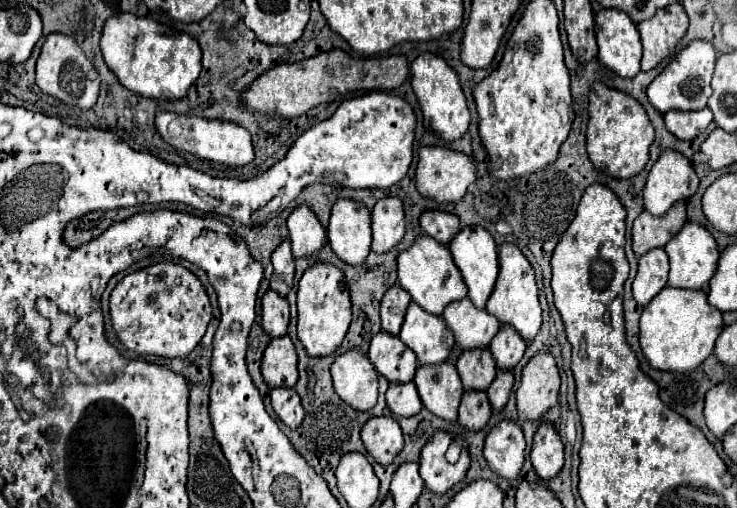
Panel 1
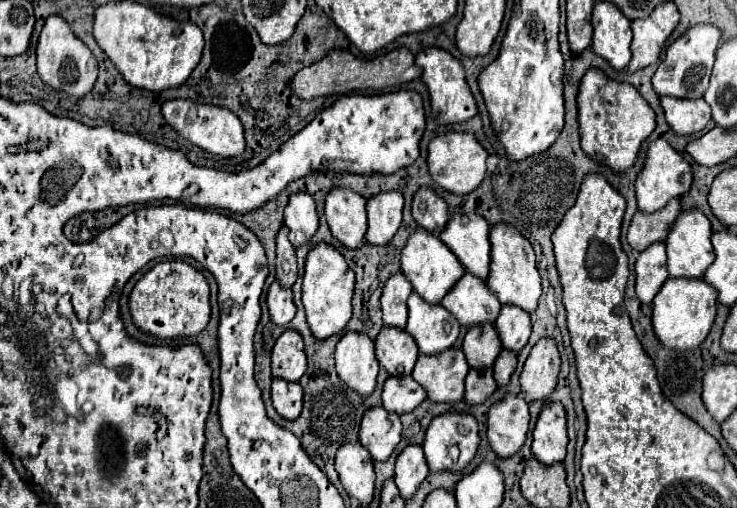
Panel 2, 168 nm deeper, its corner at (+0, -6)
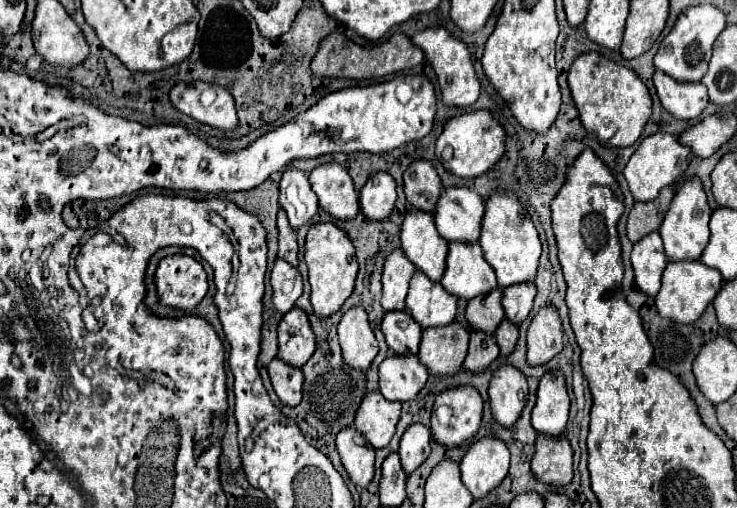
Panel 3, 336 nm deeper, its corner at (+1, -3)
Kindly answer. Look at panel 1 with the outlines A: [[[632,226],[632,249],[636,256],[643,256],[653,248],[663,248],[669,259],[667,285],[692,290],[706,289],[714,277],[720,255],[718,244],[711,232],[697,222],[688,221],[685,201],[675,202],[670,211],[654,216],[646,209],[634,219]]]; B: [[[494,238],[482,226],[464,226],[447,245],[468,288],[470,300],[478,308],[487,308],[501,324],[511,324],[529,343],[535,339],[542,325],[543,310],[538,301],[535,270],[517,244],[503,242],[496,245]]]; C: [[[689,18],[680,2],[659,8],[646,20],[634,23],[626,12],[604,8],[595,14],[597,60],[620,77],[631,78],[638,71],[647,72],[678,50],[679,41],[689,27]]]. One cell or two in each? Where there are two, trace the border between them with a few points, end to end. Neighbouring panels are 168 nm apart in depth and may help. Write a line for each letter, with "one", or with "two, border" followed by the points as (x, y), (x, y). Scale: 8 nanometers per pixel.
A: two, border (687, 220), (675, 234), (663, 247)
B: two, border (498, 246), (496, 249), (497, 276), (493, 283), (492, 291), (484, 304), (485, 306)
C: two, border (636, 23), (635, 27), (642, 46), (639, 62), (640, 70)

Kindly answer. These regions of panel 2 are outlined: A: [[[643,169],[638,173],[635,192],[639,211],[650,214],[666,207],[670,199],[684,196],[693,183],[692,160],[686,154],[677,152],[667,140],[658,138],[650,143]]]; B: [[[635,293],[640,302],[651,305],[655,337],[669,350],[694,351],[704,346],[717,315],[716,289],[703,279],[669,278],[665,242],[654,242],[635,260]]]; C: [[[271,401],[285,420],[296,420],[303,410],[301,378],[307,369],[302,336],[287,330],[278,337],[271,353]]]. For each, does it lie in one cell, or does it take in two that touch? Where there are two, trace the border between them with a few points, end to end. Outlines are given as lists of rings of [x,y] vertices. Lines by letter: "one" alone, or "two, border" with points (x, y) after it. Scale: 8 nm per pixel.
A: one
B: two, border (668, 277), (653, 297), (651, 304)
C: two, border (273, 378), (279, 377), (287, 381), (299, 382)

